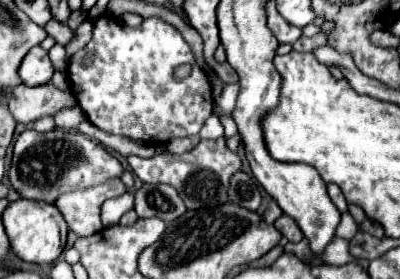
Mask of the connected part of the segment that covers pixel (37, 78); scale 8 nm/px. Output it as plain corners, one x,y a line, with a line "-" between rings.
34,46
22,60
18,74
22,78
22,84
26,84
26,86
40,86
40,84
50,82
54,68
48,58
48,52
40,46

